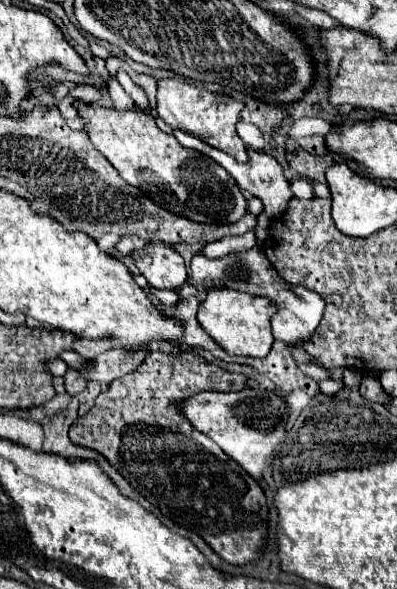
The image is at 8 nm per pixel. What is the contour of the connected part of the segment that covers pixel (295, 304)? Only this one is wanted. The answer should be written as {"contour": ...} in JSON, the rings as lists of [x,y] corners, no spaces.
{"contour":[[[253,247],[245,253],[231,253],[231,255],[225,255],[219,259],[195,255],[191,259],[189,277],[187,277],[187,283],[183,285],[181,297],[207,295],[209,289],[219,289],[219,287],[229,287],[235,291],[241,289],[249,295],[263,295],[263,297],[271,299],[277,305],[277,313],[271,319],[273,337],[287,343],[287,347],[297,347],[305,339],[309,339],[313,335],[313,331],[317,329],[317,325],[323,317],[323,309],[325,309],[325,303],[319,293],[315,293],[307,287],[301,287],[301,285],[291,285],[285,279],[281,279],[259,247]]]}

